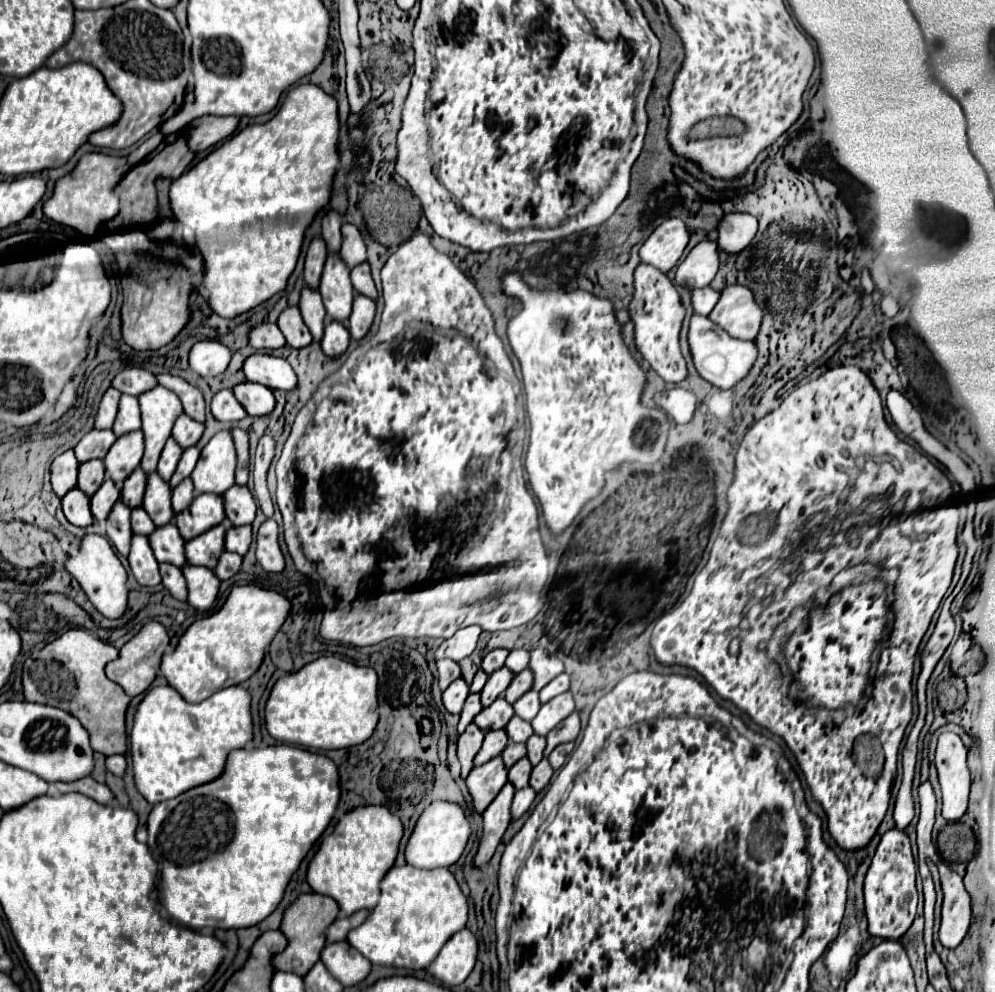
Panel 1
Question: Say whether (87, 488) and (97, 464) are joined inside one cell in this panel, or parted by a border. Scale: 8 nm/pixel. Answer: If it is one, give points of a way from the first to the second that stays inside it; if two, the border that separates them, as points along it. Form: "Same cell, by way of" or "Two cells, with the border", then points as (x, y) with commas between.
Same cell, by way of (87, 487)

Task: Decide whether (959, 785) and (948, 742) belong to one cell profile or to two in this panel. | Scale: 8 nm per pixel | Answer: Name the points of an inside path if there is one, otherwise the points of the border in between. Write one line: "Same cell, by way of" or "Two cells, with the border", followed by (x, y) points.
Same cell, by way of (954, 764)

